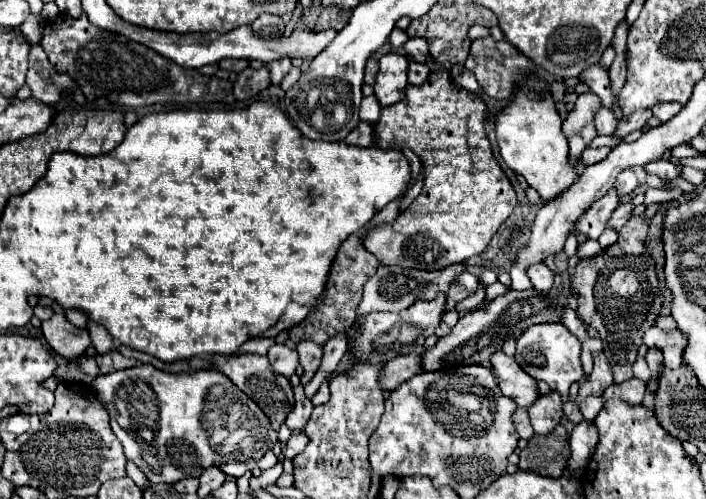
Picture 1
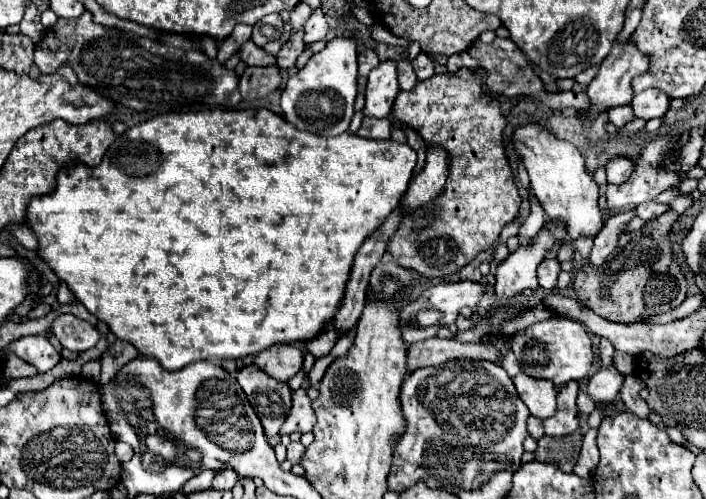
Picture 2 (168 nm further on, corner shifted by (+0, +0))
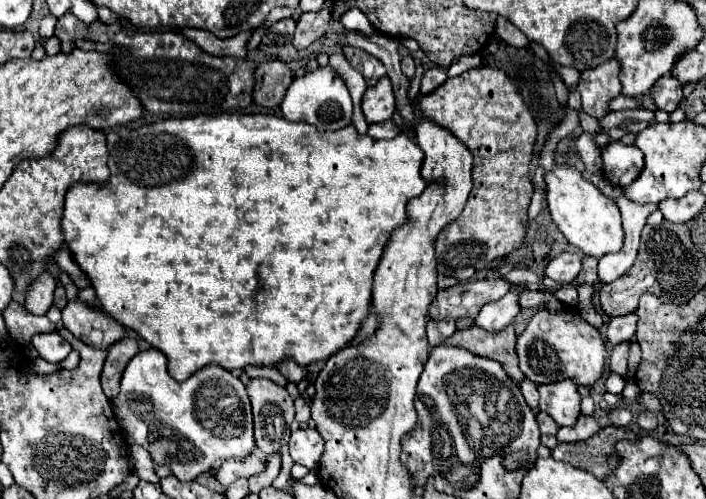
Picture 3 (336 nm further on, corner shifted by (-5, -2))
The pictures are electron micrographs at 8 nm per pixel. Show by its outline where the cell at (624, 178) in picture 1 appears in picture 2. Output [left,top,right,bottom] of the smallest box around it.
[606,157,632,183]

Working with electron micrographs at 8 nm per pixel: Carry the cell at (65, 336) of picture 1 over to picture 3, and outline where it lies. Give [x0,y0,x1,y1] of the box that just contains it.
[63,301,125,349]

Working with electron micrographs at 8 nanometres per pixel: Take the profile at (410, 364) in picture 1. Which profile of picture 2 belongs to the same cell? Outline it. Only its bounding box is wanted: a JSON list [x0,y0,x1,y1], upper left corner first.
[408,337,502,369]

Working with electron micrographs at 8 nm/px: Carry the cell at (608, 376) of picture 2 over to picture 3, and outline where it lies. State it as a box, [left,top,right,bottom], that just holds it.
[609,341,629,381]

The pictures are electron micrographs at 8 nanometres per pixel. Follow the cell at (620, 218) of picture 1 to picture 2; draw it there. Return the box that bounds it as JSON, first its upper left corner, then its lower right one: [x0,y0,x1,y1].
[636,201,670,221]

